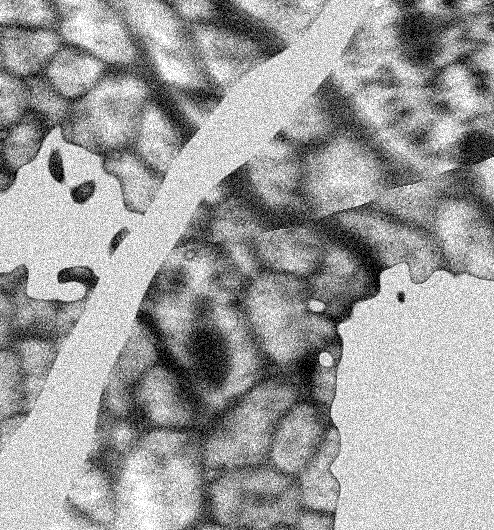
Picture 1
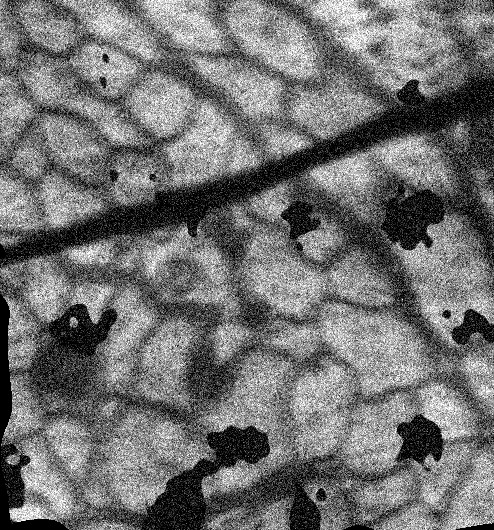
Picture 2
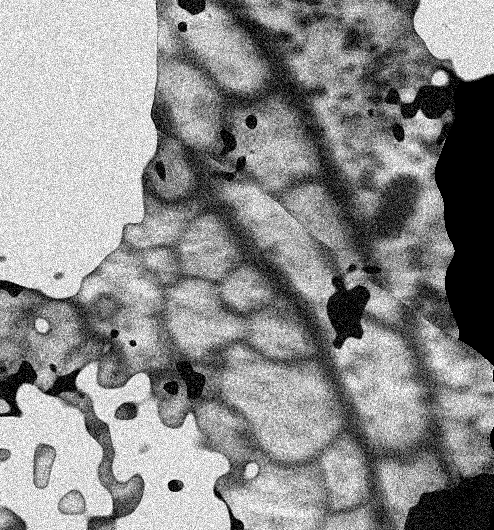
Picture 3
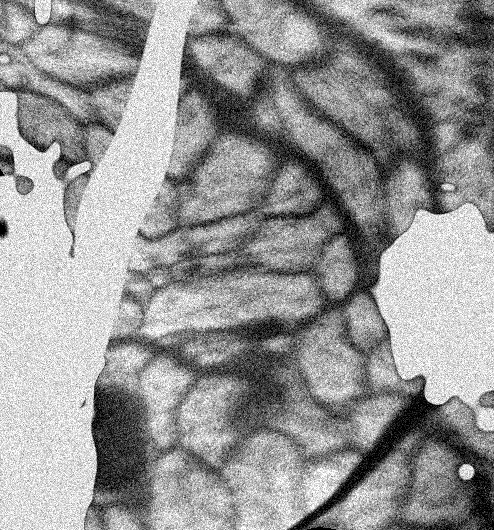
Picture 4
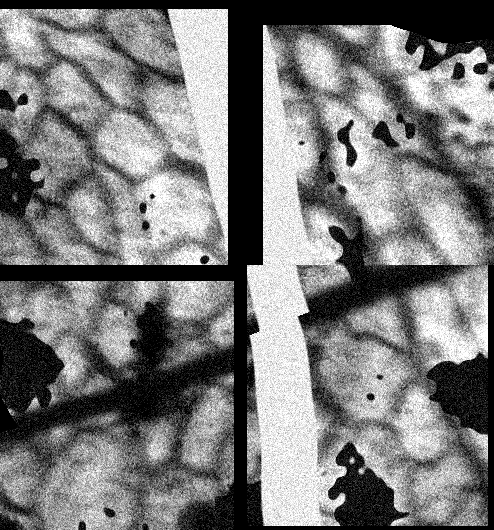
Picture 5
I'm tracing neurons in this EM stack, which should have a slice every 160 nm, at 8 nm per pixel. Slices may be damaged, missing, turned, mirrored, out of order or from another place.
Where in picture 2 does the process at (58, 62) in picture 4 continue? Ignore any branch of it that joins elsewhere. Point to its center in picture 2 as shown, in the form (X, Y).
(108, 69)

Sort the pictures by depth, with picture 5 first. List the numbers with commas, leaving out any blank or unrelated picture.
5, 1, 3, 2, 4

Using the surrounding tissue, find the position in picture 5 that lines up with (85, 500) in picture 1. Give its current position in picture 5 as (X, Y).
(22, 500)

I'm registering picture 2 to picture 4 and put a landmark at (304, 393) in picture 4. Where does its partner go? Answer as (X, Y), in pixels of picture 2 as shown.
(273, 311)

